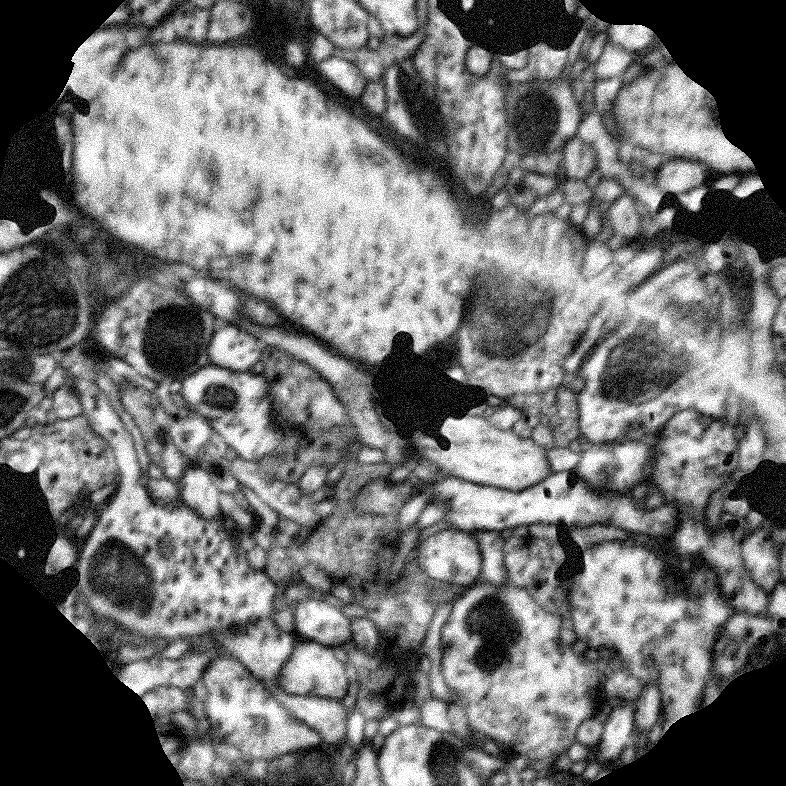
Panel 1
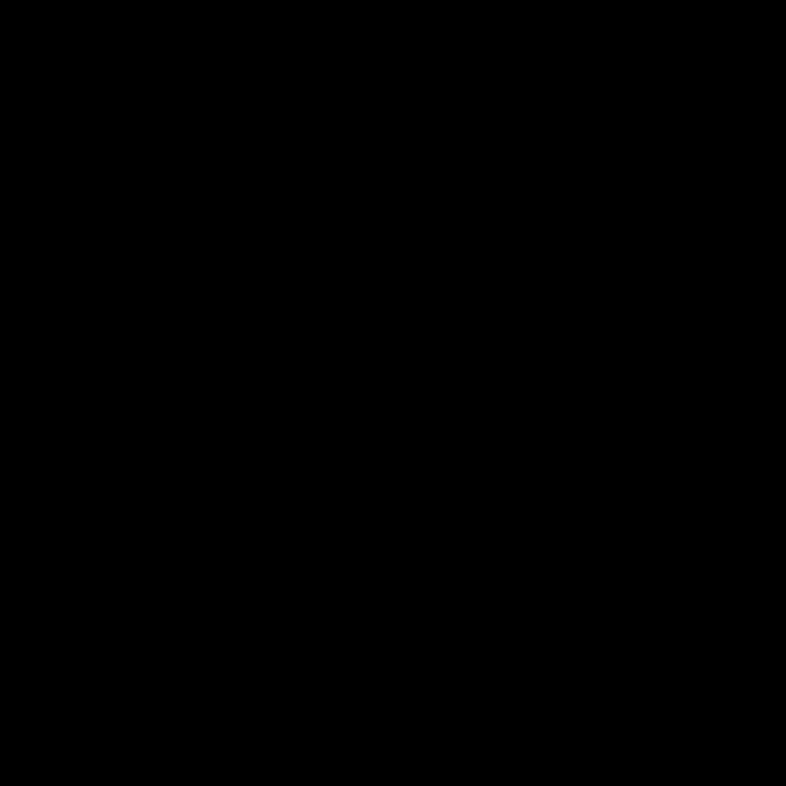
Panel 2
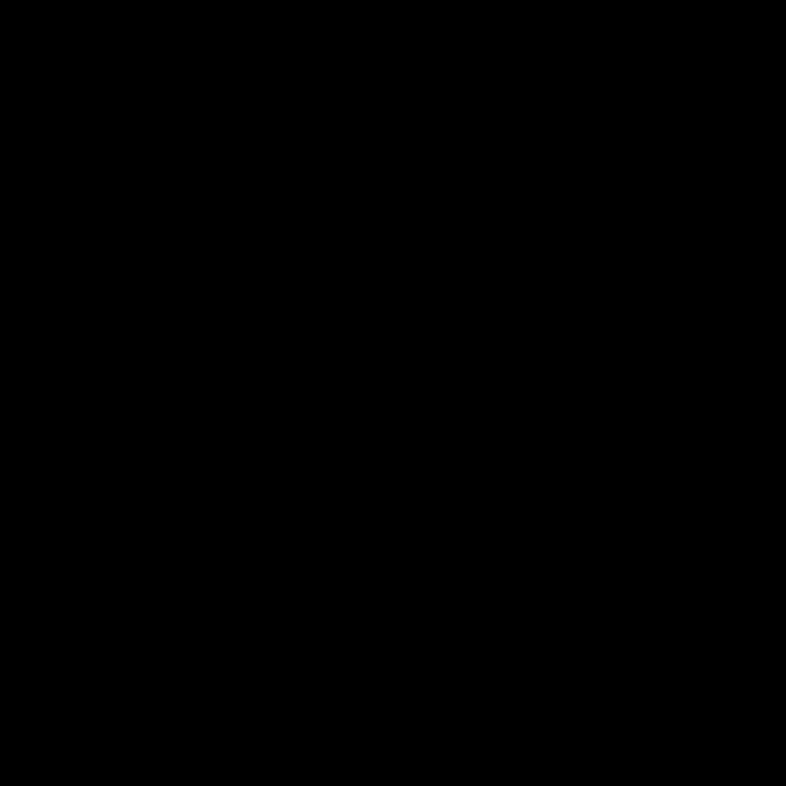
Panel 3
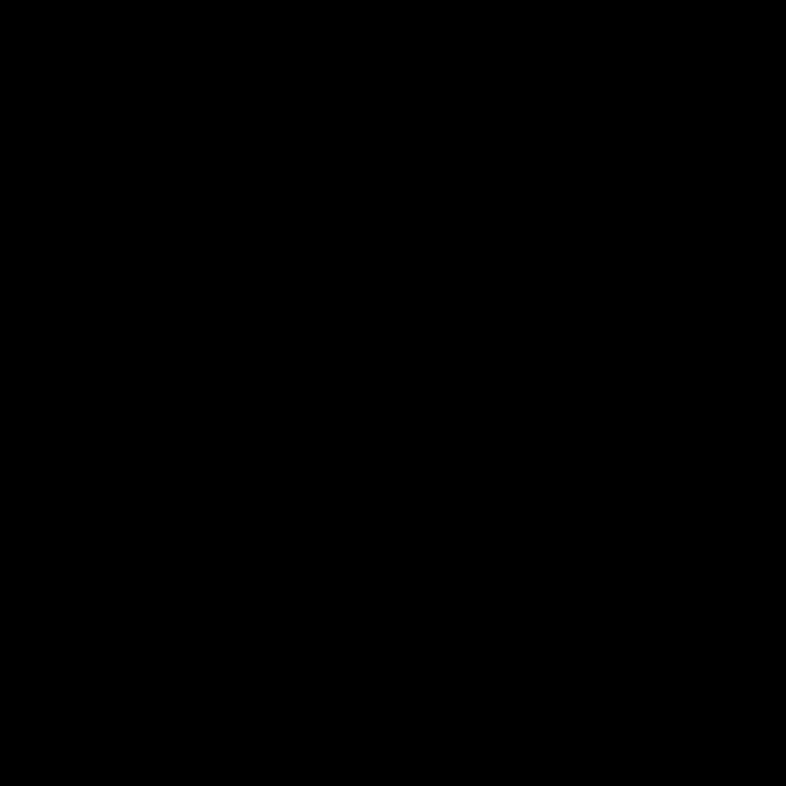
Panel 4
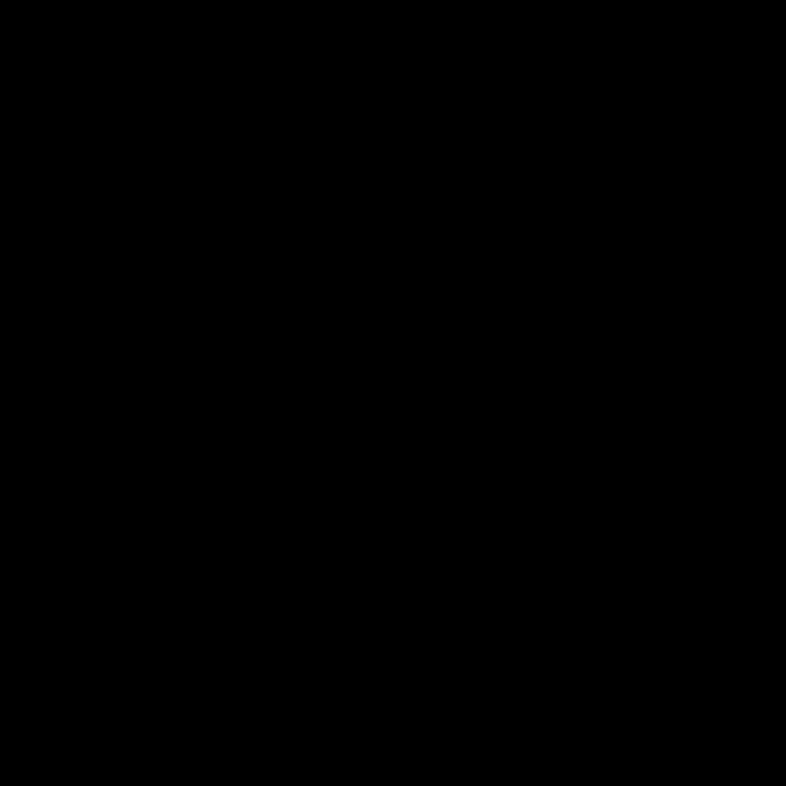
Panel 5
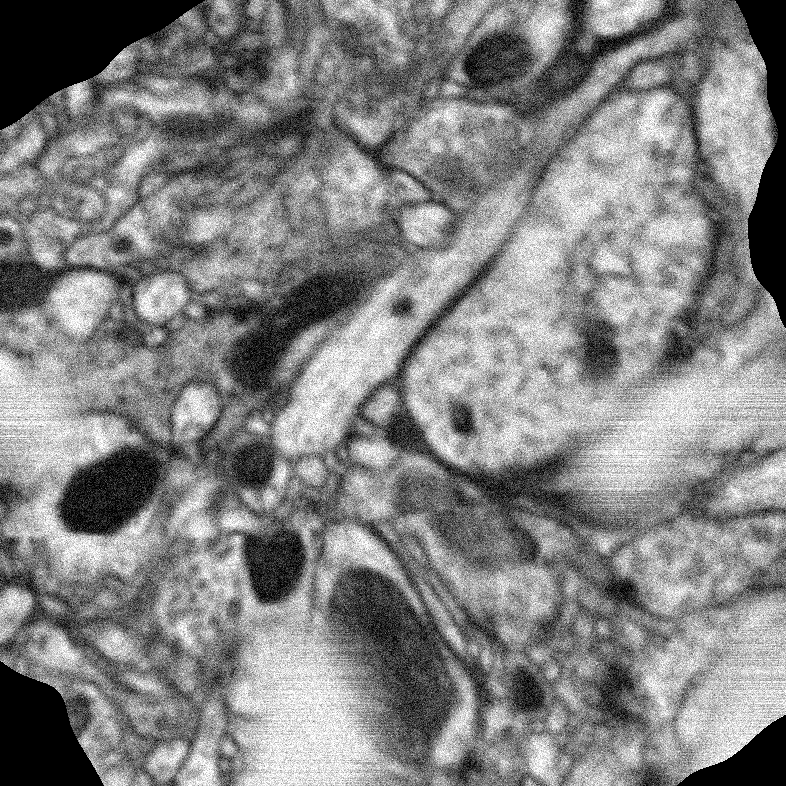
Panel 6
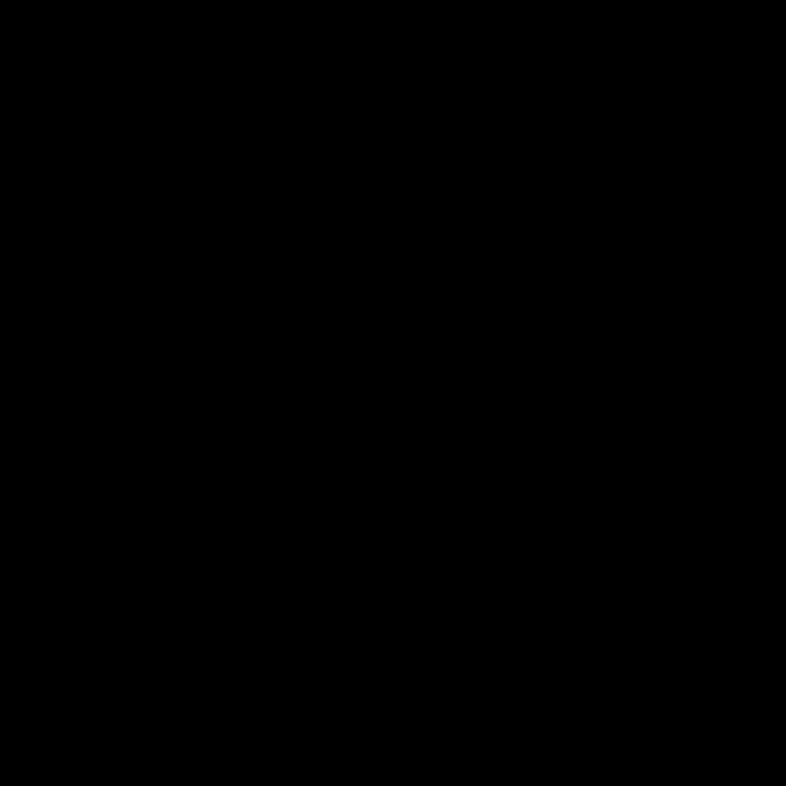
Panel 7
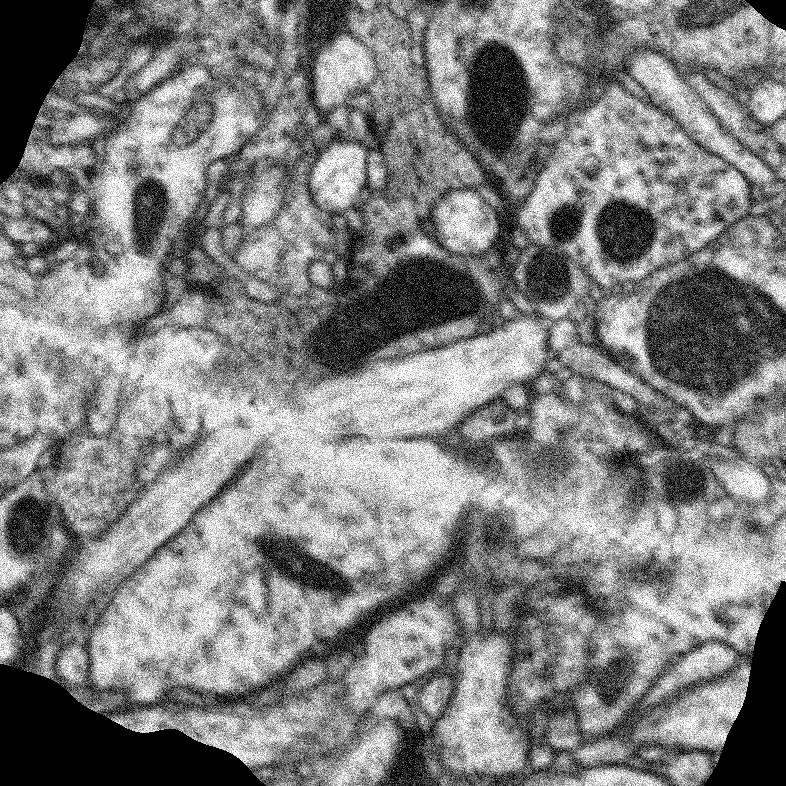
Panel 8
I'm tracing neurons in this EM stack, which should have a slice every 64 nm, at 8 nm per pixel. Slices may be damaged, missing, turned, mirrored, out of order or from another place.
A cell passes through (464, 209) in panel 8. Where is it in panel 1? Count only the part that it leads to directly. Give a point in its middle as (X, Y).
(450, 555)

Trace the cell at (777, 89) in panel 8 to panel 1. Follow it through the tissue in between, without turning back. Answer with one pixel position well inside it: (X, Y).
(759, 559)

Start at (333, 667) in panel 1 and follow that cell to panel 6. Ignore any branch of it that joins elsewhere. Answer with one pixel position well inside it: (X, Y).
(80, 301)

